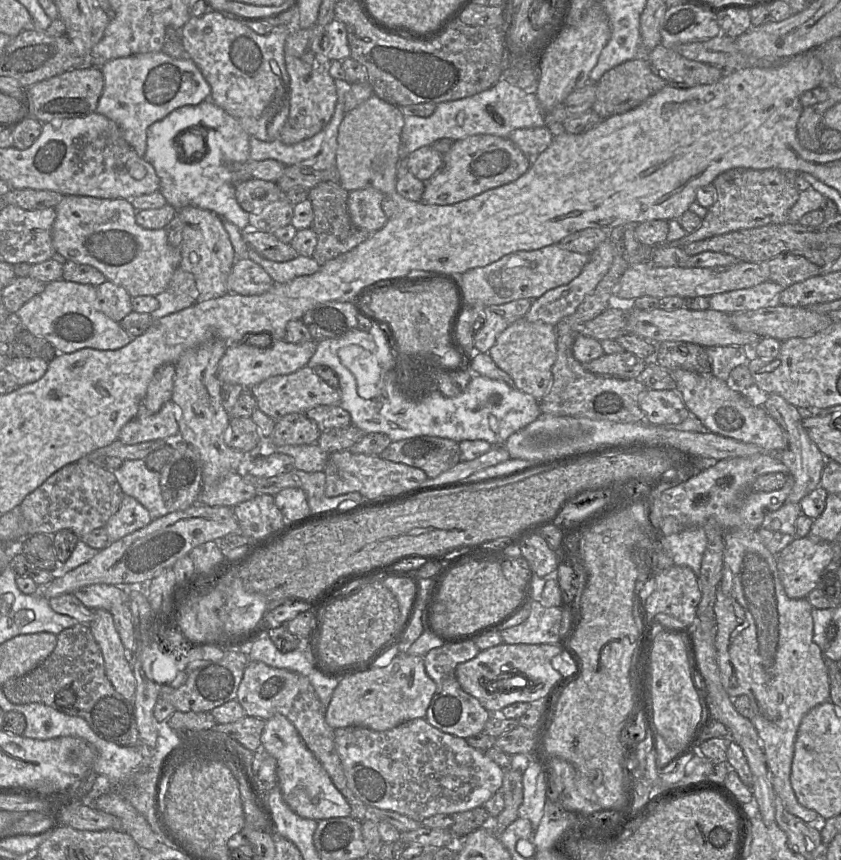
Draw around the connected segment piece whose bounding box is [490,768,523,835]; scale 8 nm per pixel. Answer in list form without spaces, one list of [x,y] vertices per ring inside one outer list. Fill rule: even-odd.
[[[505,768],[503,783],[498,790],[501,791],[504,798],[504,809],[490,823],[491,828],[497,835],[500,835],[519,816],[519,808],[523,802],[522,777],[522,772]]]

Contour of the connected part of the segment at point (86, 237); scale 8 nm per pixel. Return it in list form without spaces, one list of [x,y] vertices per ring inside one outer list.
[[[65,196],[55,210],[52,242],[57,255],[67,261],[90,265],[98,269],[107,280],[122,286],[132,298],[156,296],[167,289],[181,260],[180,248],[169,245],[165,229],[150,230],[139,226],[136,222],[137,211],[131,200]]]

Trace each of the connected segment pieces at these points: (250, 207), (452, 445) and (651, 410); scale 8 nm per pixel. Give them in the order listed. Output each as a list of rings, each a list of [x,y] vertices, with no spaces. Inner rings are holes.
[[[251,178],[235,186],[235,197],[248,213],[258,213],[269,203],[279,200],[283,191],[276,182]]]
[[[417,436],[391,442],[379,456],[420,468],[428,478],[437,477],[461,461],[459,443],[436,436]]]
[[[646,389],[639,406],[645,420],[653,425],[678,424],[689,416],[689,410],[675,390]]]

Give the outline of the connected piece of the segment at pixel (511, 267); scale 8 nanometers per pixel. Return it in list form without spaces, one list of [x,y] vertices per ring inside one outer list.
[[[553,244],[533,251],[512,252],[487,266],[453,275],[463,288],[466,302],[501,305],[524,298],[537,299],[551,289],[570,283],[589,260],[590,254],[572,252]]]

